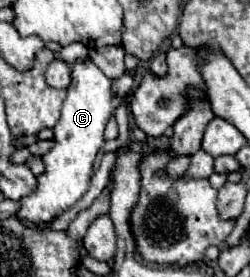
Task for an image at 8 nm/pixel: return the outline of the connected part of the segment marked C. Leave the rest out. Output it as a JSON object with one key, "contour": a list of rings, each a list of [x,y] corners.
{"contour":[[[75,63],[71,73],[71,85],[67,87],[67,99],[61,107],[61,119],[55,125],[55,143],[51,151],[43,155],[43,163],[47,171],[37,177],[37,191],[23,197],[19,217],[27,219],[29,223],[49,223],[59,213],[69,209],[89,187],[93,175],[93,161],[103,145],[103,131],[107,121],[115,115],[115,107],[111,105],[113,91],[111,81],[95,67],[95,63]]]}

